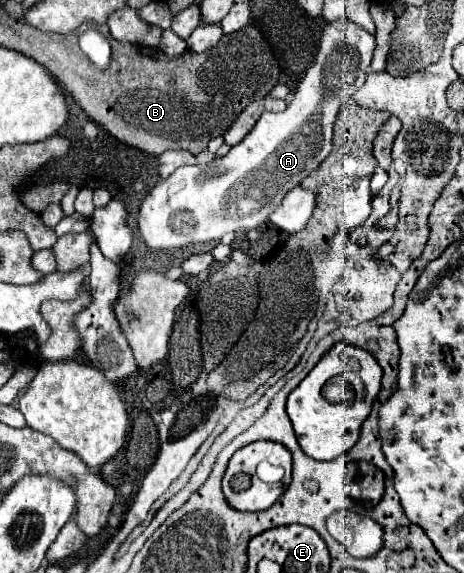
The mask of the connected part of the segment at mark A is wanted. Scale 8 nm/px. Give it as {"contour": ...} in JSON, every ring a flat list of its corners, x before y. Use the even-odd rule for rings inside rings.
{"contour":[[347,16,327,24,319,40,319,52,313,66,307,68,303,80,297,86,293,102,283,112,263,112,257,120,257,126,253,126,253,130,235,148,231,148,227,156,215,158,209,164,183,166,149,190,137,212,137,226,141,230,143,242,155,250,183,248,197,242,221,240,227,232,237,232,239,228,249,230,263,224,275,206,279,206,279,202,285,198,285,194,301,184,301,180,329,156,333,146,333,122,345,98,351,98,359,84,365,82,373,50,375,36,353,24]]}

